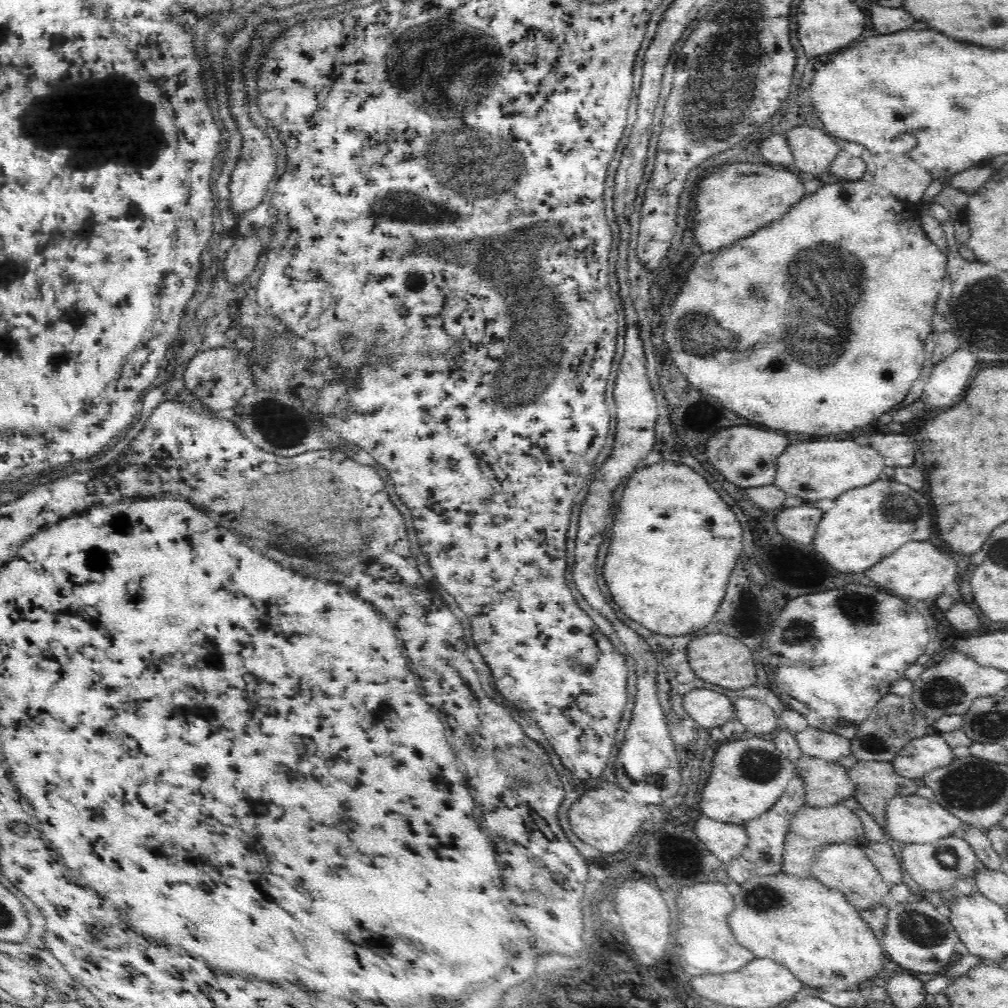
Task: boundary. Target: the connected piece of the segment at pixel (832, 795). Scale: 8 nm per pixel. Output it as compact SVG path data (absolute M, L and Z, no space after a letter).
M802 755L794 762L796 775L804 783L804 806L830 807L853 795L848 769L821 758Z

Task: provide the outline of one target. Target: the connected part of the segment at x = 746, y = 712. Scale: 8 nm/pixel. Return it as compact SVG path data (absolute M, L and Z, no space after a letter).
M736 698L732 701L733 716L746 727L746 732L762 736L774 730L779 724L773 708L764 701L752 698Z

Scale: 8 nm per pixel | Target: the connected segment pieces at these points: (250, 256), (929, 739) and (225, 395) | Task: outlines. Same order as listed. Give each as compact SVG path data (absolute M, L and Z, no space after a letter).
M254 235L236 240L224 262L226 280L230 280L230 284L240 284L242 280L246 280L256 266L258 254L260 241Z
M933 732L905 744L890 763L897 775L915 779L950 764L954 758L950 745L938 732Z
M216 348L216 350L196 354L184 372L184 380L186 380L186 388L202 404L206 404L204 408L208 408L212 412L222 412L226 408L232 408L236 404L236 400L240 400L240 396L244 396L248 384L252 384L252 372L246 366L246 356L240 354L238 350Z

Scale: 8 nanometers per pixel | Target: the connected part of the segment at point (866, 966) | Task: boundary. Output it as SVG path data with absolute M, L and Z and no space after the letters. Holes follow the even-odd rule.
M782 871L775 875L751 877L740 886L741 891L733 896L734 908L726 922L737 944L754 952L756 958L776 960L806 986L824 990L842 991L854 984L866 985L883 970L882 945L840 891L830 890L814 878L804 880ZM834 970L842 972L842 976L834 976Z

